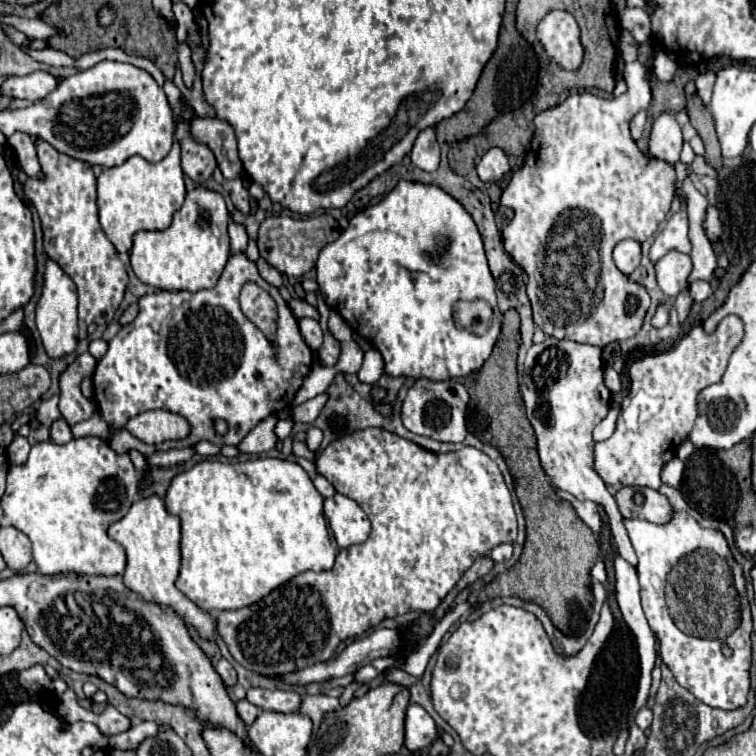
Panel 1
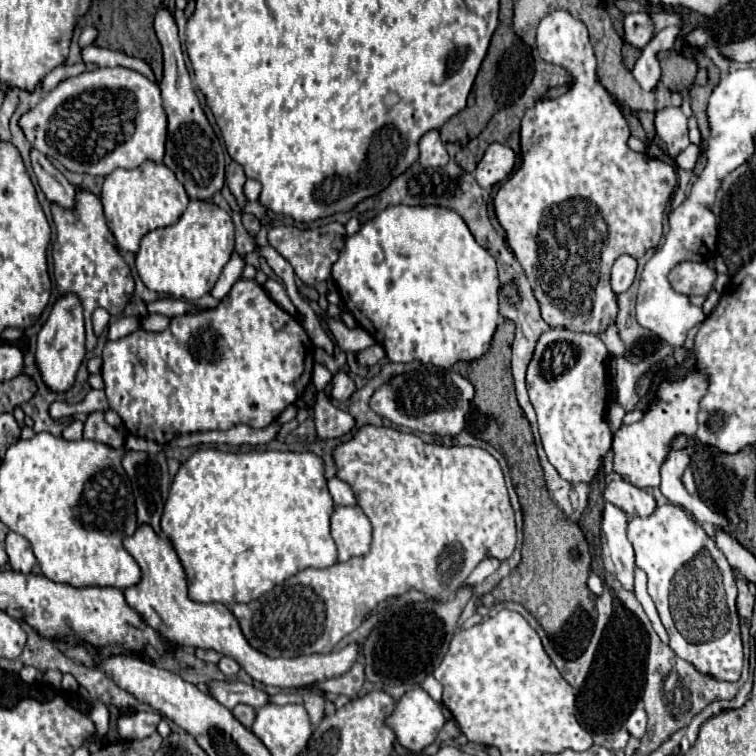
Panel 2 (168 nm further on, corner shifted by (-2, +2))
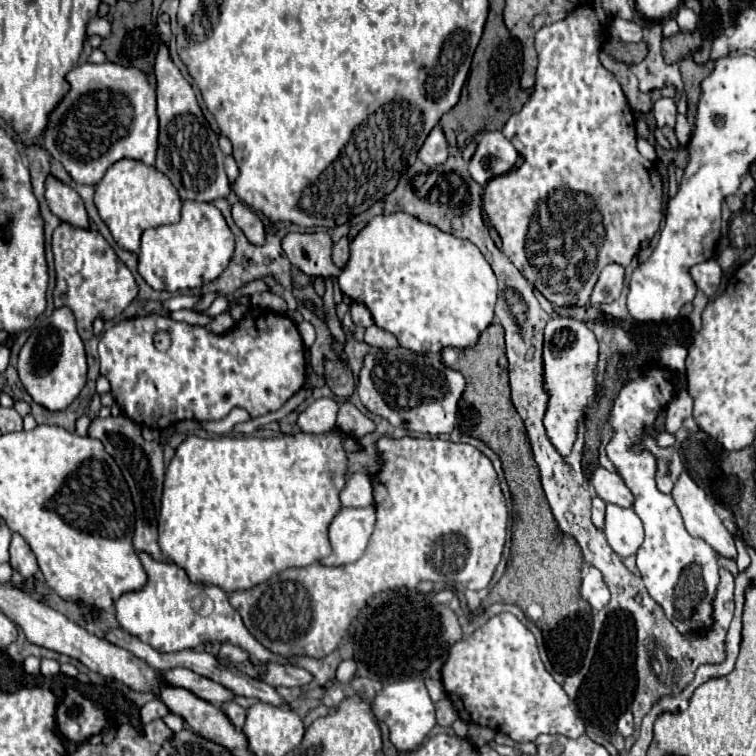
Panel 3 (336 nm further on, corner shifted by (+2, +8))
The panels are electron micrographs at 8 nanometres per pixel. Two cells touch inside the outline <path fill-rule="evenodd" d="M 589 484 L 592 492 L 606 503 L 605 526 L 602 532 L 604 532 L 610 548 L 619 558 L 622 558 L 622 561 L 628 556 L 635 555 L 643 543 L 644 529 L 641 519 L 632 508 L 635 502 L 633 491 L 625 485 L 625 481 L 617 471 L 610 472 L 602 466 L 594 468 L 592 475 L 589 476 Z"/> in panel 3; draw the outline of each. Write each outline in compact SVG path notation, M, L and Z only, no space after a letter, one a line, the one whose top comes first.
M598 466L589 476L589 484L592 492L605 503L629 508L635 502L633 491L625 485L625 481L617 471L610 472L602 466Z
M606 503L605 526L602 530L613 552L622 558L635 555L644 540L643 523L632 507Z

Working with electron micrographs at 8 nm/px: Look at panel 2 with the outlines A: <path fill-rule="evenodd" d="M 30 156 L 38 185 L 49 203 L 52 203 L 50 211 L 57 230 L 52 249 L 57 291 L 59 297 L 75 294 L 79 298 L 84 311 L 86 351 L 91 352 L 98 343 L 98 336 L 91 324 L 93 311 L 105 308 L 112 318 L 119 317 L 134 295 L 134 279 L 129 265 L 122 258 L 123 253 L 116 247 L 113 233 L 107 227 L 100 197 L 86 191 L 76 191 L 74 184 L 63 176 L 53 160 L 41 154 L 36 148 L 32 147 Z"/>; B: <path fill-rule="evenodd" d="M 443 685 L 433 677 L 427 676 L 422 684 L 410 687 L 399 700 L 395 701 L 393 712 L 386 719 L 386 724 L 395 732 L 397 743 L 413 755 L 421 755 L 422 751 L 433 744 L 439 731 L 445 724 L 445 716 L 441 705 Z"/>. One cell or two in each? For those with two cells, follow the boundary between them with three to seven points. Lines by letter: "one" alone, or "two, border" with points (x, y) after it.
A: two, border (77, 191), (75, 204), (70, 209), (65, 209), (56, 203), (52, 204)
B: two, border (420, 684), (430, 695), (440, 704)

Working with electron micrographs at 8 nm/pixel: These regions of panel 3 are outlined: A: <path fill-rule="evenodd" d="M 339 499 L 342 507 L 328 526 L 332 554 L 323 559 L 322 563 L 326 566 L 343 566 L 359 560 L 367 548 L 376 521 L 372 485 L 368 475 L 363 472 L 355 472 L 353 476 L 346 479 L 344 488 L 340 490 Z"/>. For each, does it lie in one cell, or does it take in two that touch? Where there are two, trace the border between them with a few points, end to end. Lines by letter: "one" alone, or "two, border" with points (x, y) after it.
A: two, border (372, 505), (357, 507), (342, 507)

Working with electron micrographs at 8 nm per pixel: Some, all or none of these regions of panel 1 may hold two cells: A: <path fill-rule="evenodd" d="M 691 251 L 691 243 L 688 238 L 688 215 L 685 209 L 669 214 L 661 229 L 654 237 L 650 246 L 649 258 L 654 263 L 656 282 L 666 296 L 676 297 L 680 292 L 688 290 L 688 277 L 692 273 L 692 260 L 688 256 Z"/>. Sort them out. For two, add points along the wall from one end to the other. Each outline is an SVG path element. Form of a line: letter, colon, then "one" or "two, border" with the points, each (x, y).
A: two, border (687, 254), (677, 249), (671, 249), (653, 262)

